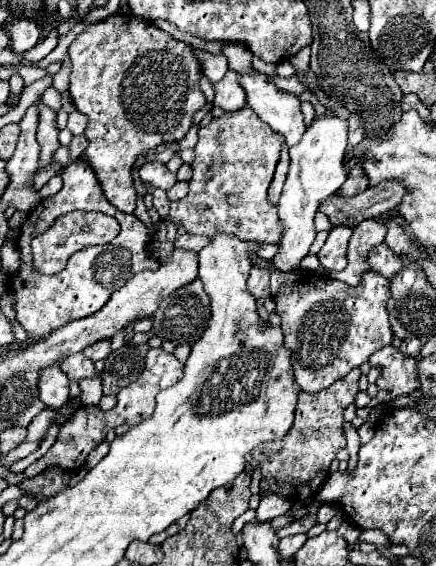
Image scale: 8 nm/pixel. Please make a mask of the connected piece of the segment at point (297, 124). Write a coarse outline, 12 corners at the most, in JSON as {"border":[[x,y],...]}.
{"border":[[261,72],[243,74],[247,104],[285,144],[307,126],[301,100]]}

